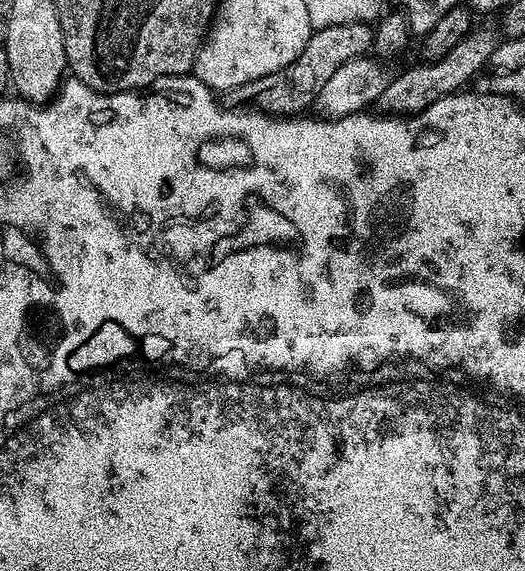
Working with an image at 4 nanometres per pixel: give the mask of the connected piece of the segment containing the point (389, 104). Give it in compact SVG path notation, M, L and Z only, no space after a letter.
M476 27L439 61L416 62L417 64L405 69L400 76L399 73L392 75L389 86L385 86L385 90L379 95L378 111L383 114L414 114L437 102L442 96L450 96L452 92L470 85L467 83L484 71L483 63L486 65L491 59L497 43L496 33L492 32L487 28Z

